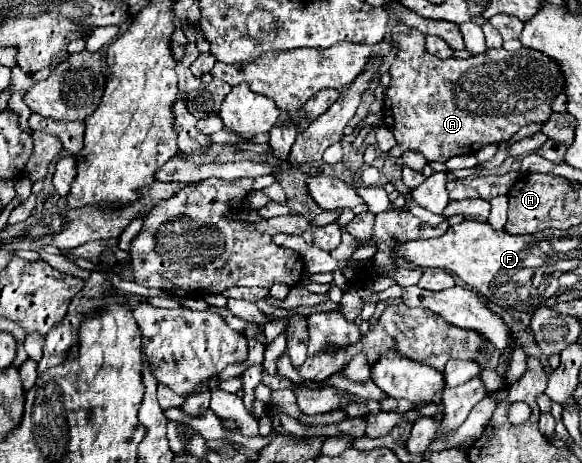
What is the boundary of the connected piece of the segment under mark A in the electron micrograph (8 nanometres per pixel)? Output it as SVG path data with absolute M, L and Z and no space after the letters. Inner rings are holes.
M396 25L392 33L392 41L400 43L400 51L390 67L392 81L386 89L384 97L384 123L392 129L398 147L392 147L388 153L390 157L402 157L408 149L420 151L428 161L448 161L456 155L474 155L482 145L496 143L502 139L510 139L518 133L520 127L528 123L544 123L552 115L550 101L564 91L564 77L560 73L560 67L546 57L540 51L534 49L518 49L518 51L506 51L506 49L488 49L482 55L472 55L468 59L438 59L430 57L424 49L424 33L418 29L412 29L408 25ZM526 75L542 75L546 79L552 79L548 85L548 91L542 91L540 95L534 95L530 89L522 89L522 83L530 83Z

